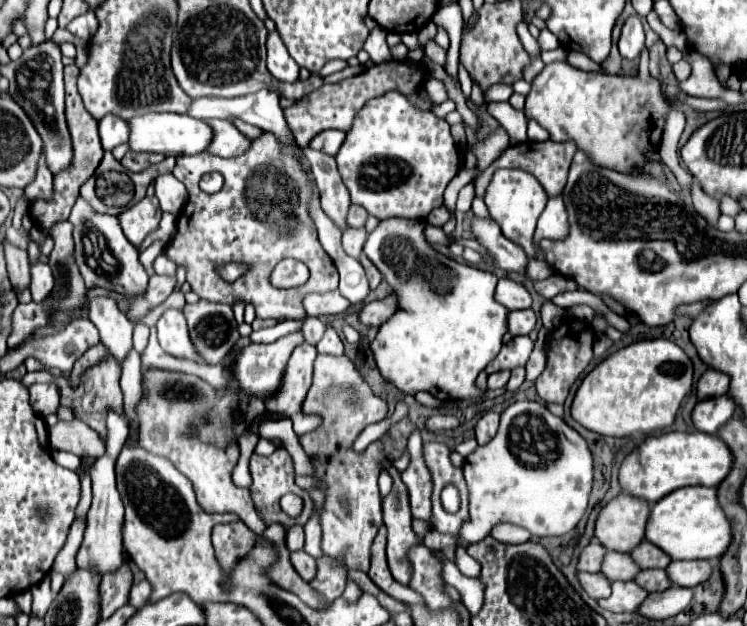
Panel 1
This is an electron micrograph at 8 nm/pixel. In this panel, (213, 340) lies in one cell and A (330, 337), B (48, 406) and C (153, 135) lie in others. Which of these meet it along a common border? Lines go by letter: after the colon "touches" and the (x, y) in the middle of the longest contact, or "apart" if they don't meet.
A: apart
B: apart
C: apart

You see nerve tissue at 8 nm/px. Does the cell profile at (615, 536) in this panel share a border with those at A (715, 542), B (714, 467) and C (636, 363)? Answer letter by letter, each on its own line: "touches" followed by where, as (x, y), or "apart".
A: touches (646, 521)
B: touches (635, 497)
C: apart

